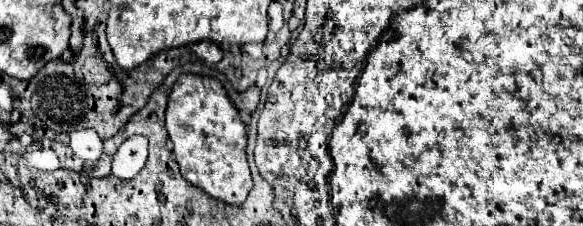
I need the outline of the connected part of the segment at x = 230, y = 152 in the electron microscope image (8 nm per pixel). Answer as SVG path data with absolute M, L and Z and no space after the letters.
M182 74L168 96L166 130L184 180L230 206L244 204L252 188L246 160L246 126L218 80Z

